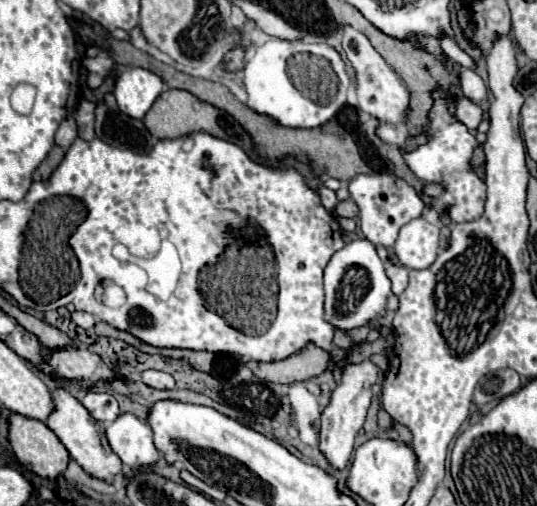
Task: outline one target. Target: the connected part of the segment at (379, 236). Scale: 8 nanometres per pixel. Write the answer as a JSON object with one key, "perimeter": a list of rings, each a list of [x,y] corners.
{"perimeter":[[[383,173],[357,175],[349,183],[349,193],[351,193],[351,199],[359,207],[359,225],[361,225],[365,239],[371,241],[373,245],[383,245],[387,249],[393,247],[399,235],[399,229],[411,219],[421,217],[421,211],[425,207],[421,201],[421,195],[409,183],[405,183],[399,177],[395,177],[393,181],[391,177],[385,177]]]}

